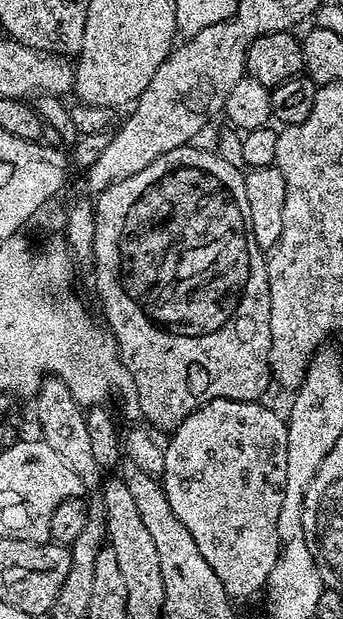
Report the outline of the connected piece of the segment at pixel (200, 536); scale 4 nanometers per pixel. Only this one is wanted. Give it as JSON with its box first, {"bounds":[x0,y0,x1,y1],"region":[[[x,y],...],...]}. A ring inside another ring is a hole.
{"bounds":[162,400,288,596],"region":[[[211,400],[198,410],[191,412],[188,417],[171,433],[168,442],[163,445],[165,454],[165,472],[162,477],[164,493],[170,502],[170,510],[178,514],[178,522],[190,530],[198,550],[202,550],[202,558],[210,562],[214,574],[218,574],[218,582],[228,592],[229,596],[252,596],[263,589],[270,578],[270,570],[274,570],[274,562],[280,557],[282,538],[278,534],[278,516],[282,514],[282,500],[286,490],[286,450],[288,449],[288,426],[283,415],[280,416],[272,408],[267,408],[264,402],[255,400]]]}

